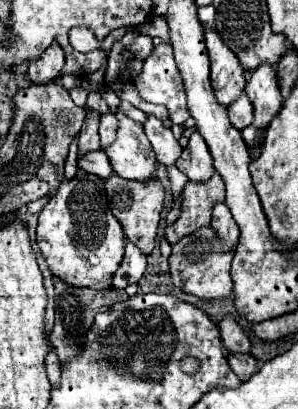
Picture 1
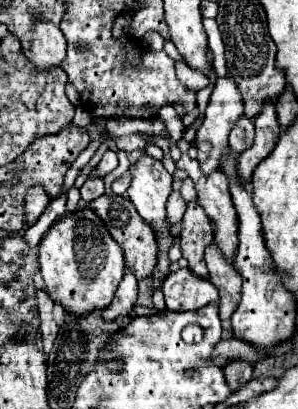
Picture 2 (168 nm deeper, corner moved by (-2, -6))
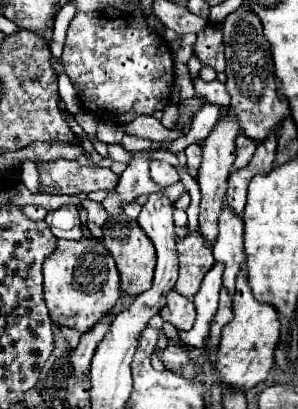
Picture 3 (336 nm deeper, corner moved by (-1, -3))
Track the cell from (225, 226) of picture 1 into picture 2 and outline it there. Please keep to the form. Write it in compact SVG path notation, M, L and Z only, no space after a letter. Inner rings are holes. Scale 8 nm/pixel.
M211 242L205 250L205 262L209 268L209 280L219 288L221 294L221 304L219 304L219 314L221 320L231 318L237 302L239 302L239 290L241 290L241 276L235 270L235 264L225 258L221 248Z

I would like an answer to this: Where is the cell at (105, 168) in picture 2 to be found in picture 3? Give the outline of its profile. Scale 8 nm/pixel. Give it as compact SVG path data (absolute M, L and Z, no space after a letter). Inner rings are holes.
M58 159L36 165L40 175L40 193L50 195L80 195L98 189L114 189L118 175L112 169L81 165L78 161Z

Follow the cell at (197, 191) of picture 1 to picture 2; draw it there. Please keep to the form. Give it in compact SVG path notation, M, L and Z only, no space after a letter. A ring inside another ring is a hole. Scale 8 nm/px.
M187 204L187 212L181 220L181 250L187 258L191 270L197 276L207 278L207 266L203 262L203 250L213 240L215 224L207 218L205 210L199 204Z

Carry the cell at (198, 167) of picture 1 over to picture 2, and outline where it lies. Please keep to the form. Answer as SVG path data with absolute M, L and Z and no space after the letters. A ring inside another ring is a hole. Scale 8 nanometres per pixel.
M183 154L177 168L185 170L197 188L197 202L205 208L207 216L215 222L214 241L221 246L223 254L231 260L237 250L237 213L231 202L229 182L221 170L203 174L197 158Z

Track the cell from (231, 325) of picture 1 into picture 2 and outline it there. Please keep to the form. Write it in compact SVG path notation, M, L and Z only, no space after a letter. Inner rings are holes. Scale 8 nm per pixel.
M227 362L223 370L225 370L227 384L233 392L253 376L253 366L249 362Z

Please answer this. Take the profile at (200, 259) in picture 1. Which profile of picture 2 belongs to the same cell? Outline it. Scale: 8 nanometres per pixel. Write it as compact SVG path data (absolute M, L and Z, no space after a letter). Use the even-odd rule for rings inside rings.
M189 268L171 272L163 282L167 310L199 310L219 300L217 288L207 280L195 276Z

